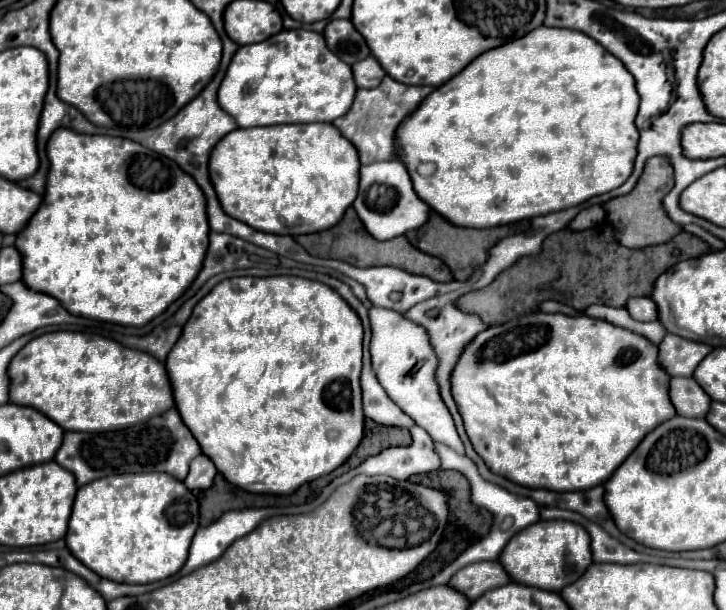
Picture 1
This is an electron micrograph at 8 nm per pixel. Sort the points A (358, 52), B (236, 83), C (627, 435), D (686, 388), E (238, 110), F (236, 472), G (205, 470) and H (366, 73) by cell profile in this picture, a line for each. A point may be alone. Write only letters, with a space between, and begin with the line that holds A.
A
B E
C
D
F
G
H

